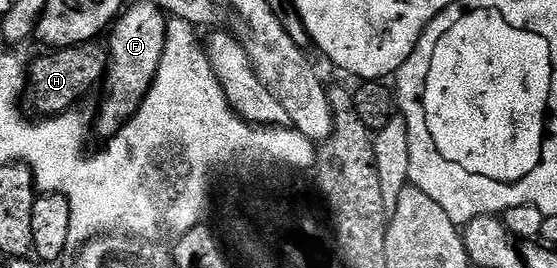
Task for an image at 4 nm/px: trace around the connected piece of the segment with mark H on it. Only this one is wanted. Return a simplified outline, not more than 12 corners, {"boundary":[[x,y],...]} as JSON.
{"boundary":[[98,40],[30,63],[26,96],[40,114],[67,111],[104,80]]}

